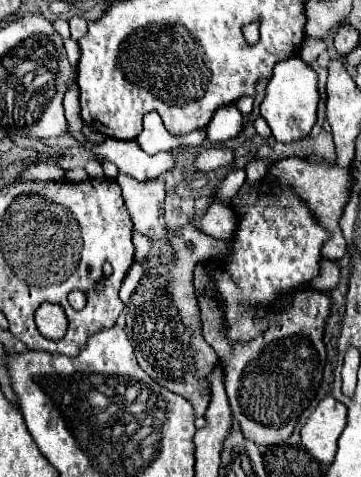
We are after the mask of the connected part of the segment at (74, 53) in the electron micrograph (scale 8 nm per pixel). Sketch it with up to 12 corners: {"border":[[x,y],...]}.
{"border":[[71,38],[64,40],[69,62],[76,67],[80,58],[77,42]]}

